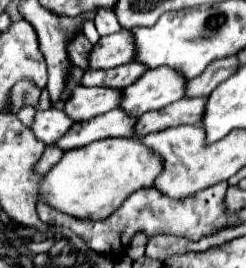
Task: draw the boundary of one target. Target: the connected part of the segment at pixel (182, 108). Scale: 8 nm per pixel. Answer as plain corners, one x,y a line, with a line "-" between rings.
183,98
161,110
147,112
135,122
135,138
181,124
201,124
201,110
205,110
205,98

